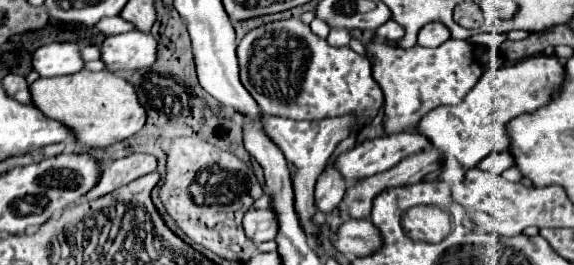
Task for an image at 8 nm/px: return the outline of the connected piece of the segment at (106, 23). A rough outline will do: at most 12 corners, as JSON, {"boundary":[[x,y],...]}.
{"boundary":[[119,16],[103,18],[93,26],[97,32],[111,36],[127,32],[133,24]]}

